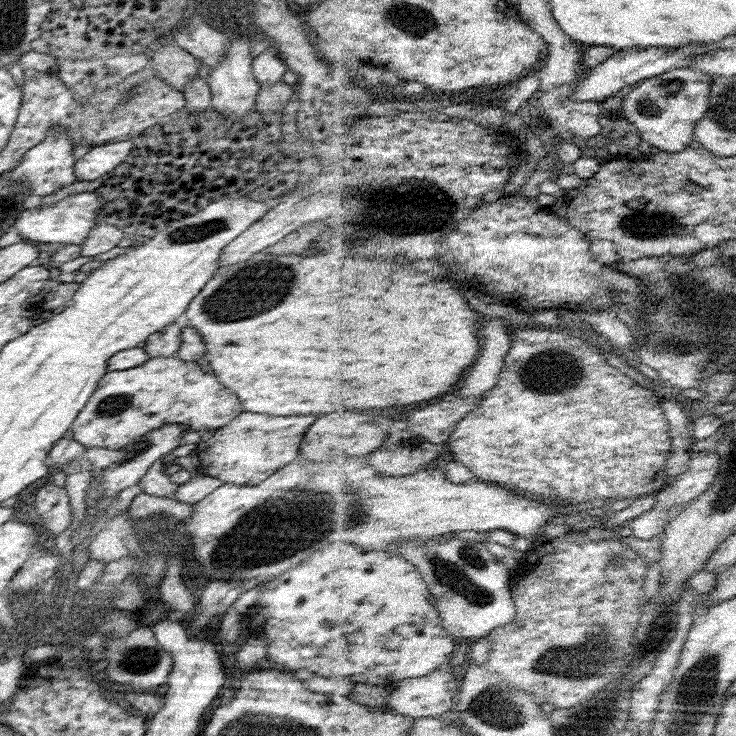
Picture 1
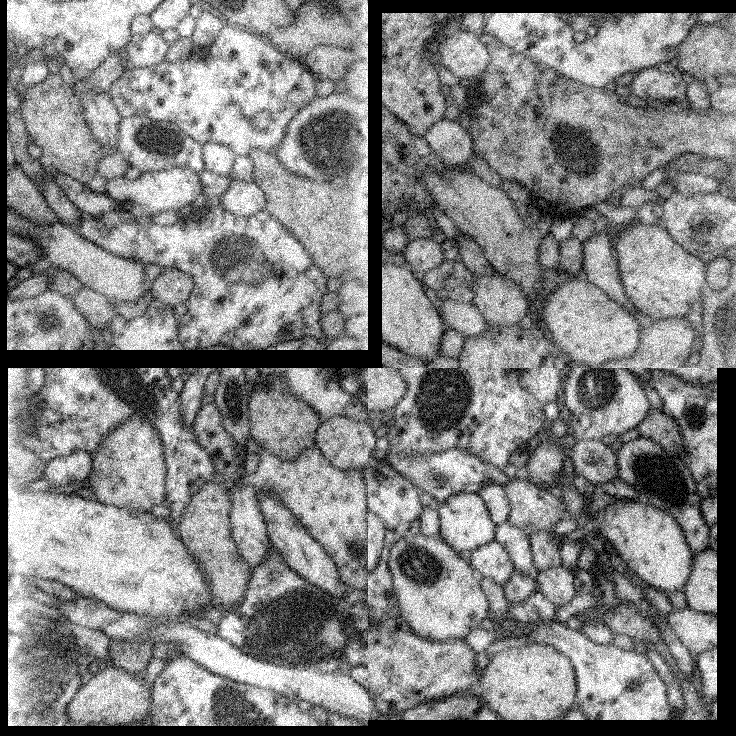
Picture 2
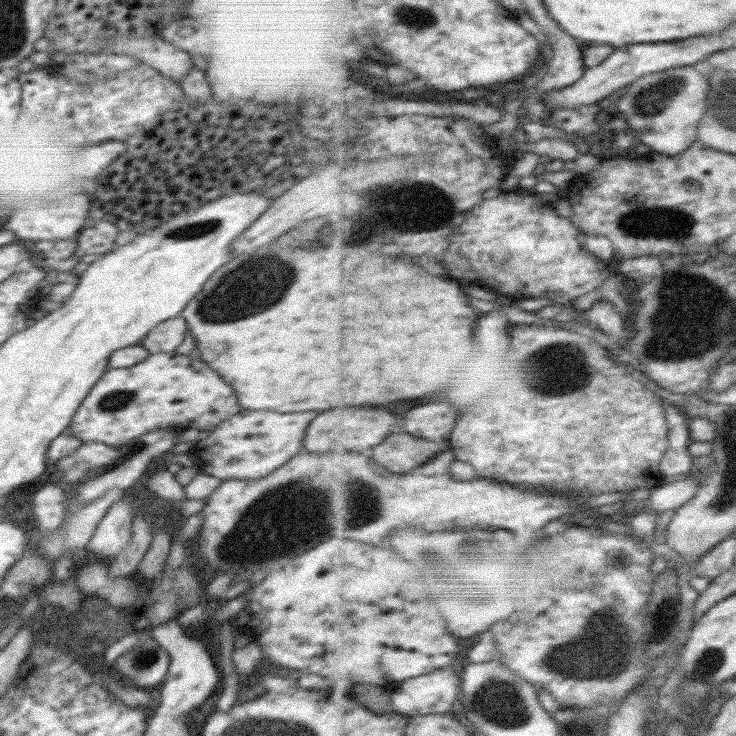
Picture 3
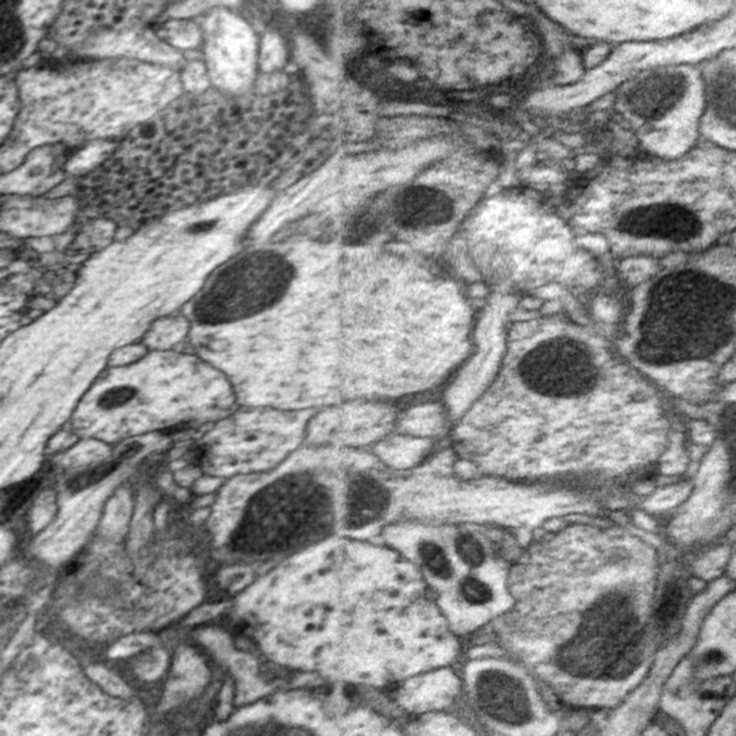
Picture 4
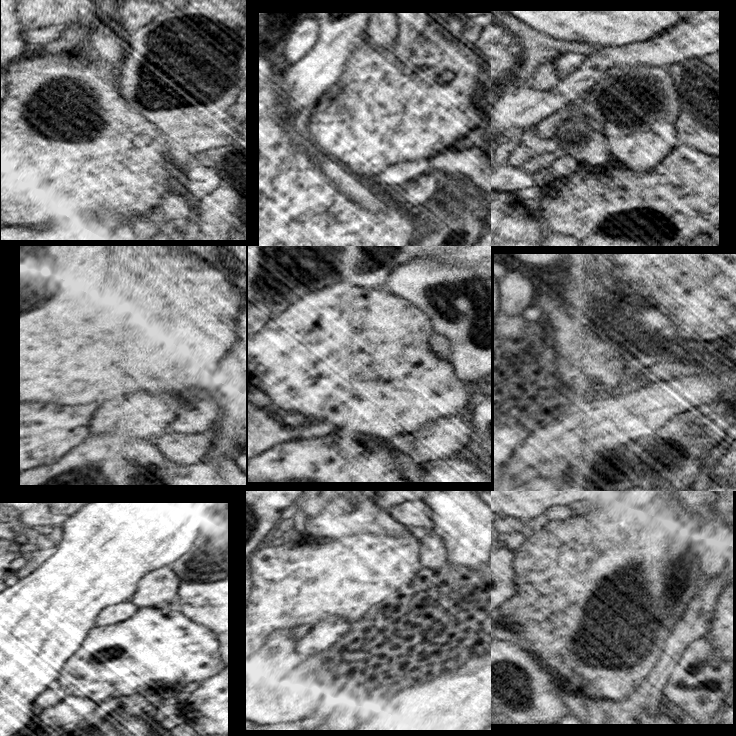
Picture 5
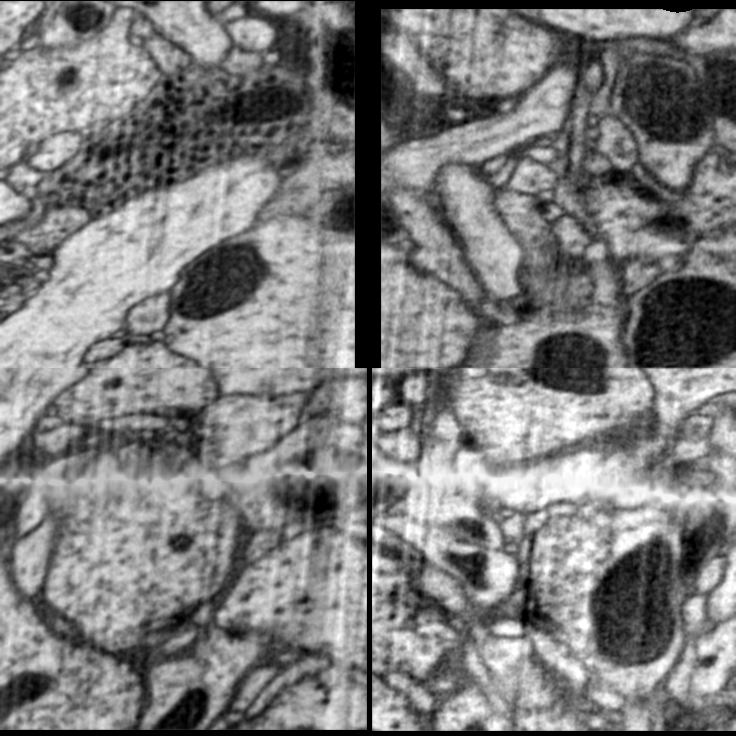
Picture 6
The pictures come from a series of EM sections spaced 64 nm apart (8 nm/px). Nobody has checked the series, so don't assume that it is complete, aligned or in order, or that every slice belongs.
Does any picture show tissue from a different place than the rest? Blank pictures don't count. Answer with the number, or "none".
2

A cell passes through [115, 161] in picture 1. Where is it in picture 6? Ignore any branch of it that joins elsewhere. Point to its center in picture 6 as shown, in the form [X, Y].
[54, 153]

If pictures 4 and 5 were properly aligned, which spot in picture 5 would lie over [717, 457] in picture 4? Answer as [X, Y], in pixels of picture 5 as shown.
[219, 202]

